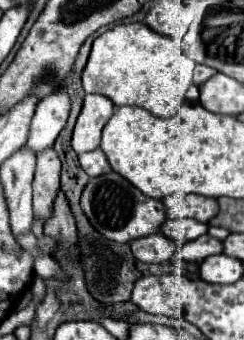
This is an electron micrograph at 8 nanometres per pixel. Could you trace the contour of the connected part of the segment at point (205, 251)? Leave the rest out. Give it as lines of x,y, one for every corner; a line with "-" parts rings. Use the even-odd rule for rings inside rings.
210,235
198,237
196,241
188,241
188,245
180,247
182,259
184,261
194,261
194,263
200,263
206,257
218,255
218,253
222,253
222,241
218,241
218,239
210,237

